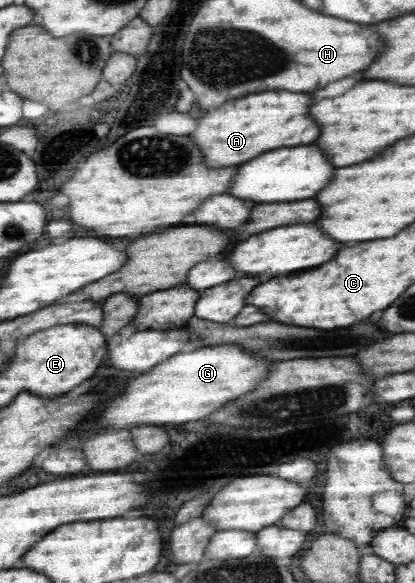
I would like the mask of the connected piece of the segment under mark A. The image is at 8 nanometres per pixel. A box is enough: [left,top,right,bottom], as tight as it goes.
[190,90,320,166]

